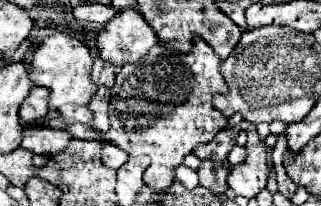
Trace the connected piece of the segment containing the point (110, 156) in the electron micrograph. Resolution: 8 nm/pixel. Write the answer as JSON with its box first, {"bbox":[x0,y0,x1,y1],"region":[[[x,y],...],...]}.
{"bbox":[102,143,128,169],"region":[[[108,143],[104,145],[104,149],[102,149],[102,163],[106,167],[120,169],[126,161],[128,161],[128,155],[122,149],[118,149],[116,145],[108,145]]]}

